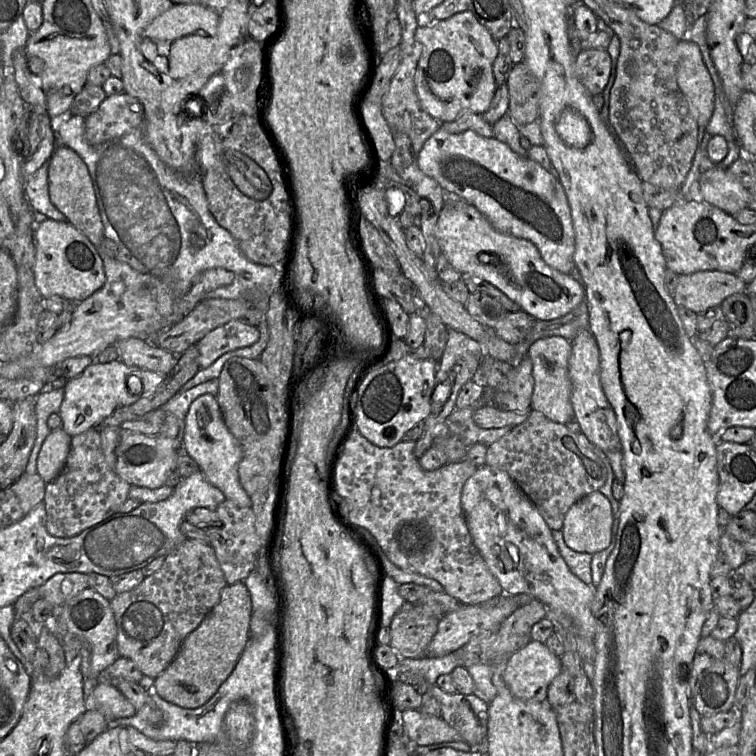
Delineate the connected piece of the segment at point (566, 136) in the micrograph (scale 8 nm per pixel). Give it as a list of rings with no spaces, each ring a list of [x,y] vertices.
[[[572,108],[562,111],[556,123],[556,131],[567,145],[574,148],[585,148],[592,139],[587,121]]]

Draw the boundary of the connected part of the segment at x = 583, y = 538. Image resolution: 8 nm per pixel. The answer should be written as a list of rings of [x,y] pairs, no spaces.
[[[599,491],[574,503],[565,515],[562,532],[565,543],[576,552],[595,554],[611,542],[614,522],[610,501]]]

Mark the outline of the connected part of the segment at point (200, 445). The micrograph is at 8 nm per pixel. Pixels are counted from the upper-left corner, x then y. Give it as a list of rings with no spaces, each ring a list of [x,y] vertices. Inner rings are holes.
[[[204,394],[191,403],[185,417],[183,448],[198,464],[207,481],[218,488],[227,500],[240,507],[252,507],[251,498],[239,481],[238,465],[242,458],[241,446],[226,427],[214,396]]]

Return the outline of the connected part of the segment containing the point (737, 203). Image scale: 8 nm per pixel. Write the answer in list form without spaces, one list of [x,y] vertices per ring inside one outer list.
[[[712,168],[698,179],[702,200],[733,216],[748,208],[750,193],[727,168]]]

